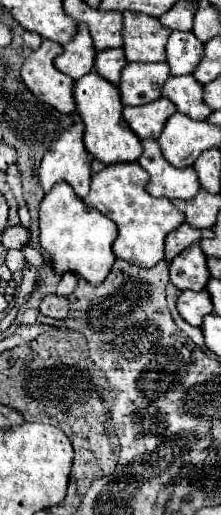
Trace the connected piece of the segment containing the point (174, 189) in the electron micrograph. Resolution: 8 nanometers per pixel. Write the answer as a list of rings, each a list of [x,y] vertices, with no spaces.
[[[154,139],[142,141],[144,153],[140,155],[140,167],[150,175],[146,183],[146,191],[154,197],[166,199],[192,199],[198,191],[198,175],[190,169],[176,169],[172,167],[160,153],[160,147]]]

